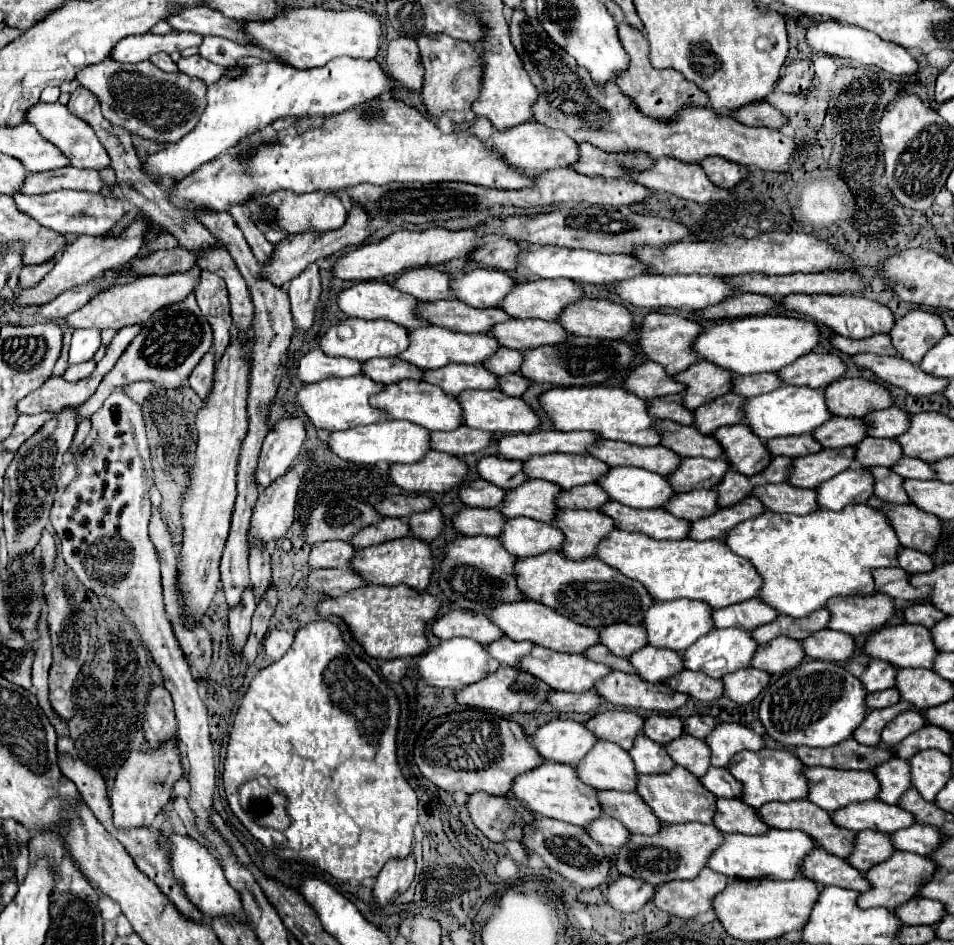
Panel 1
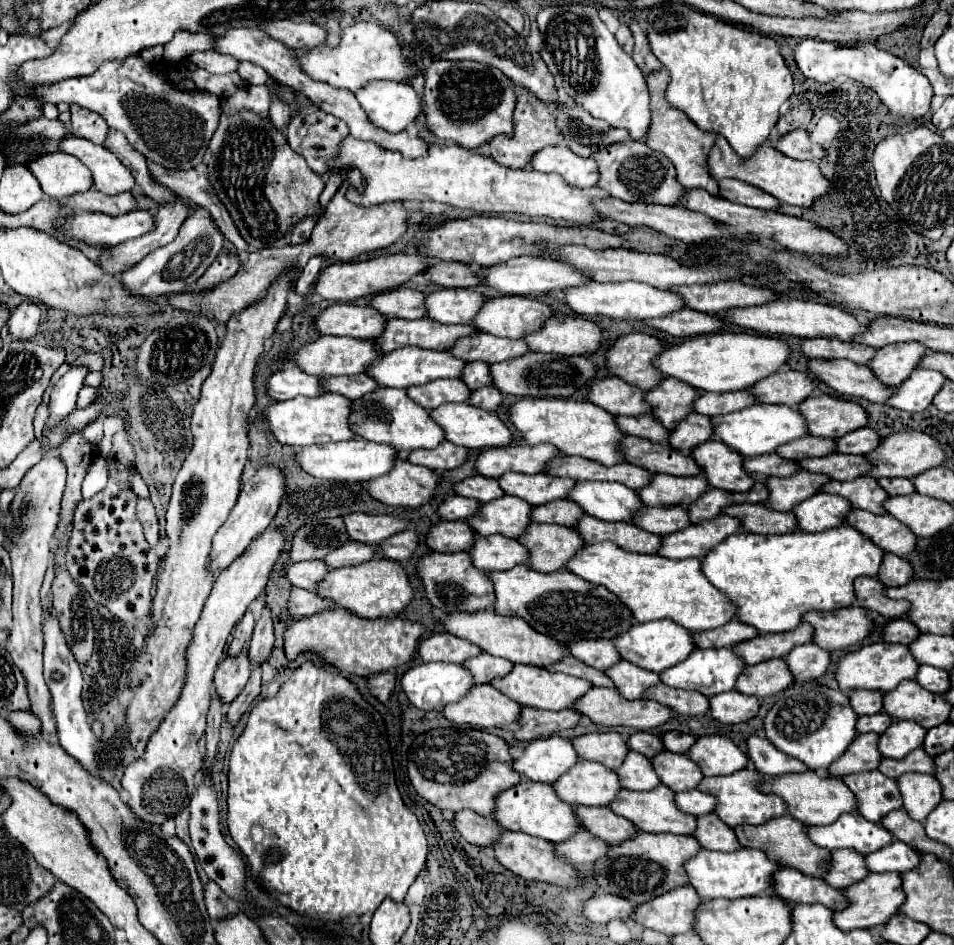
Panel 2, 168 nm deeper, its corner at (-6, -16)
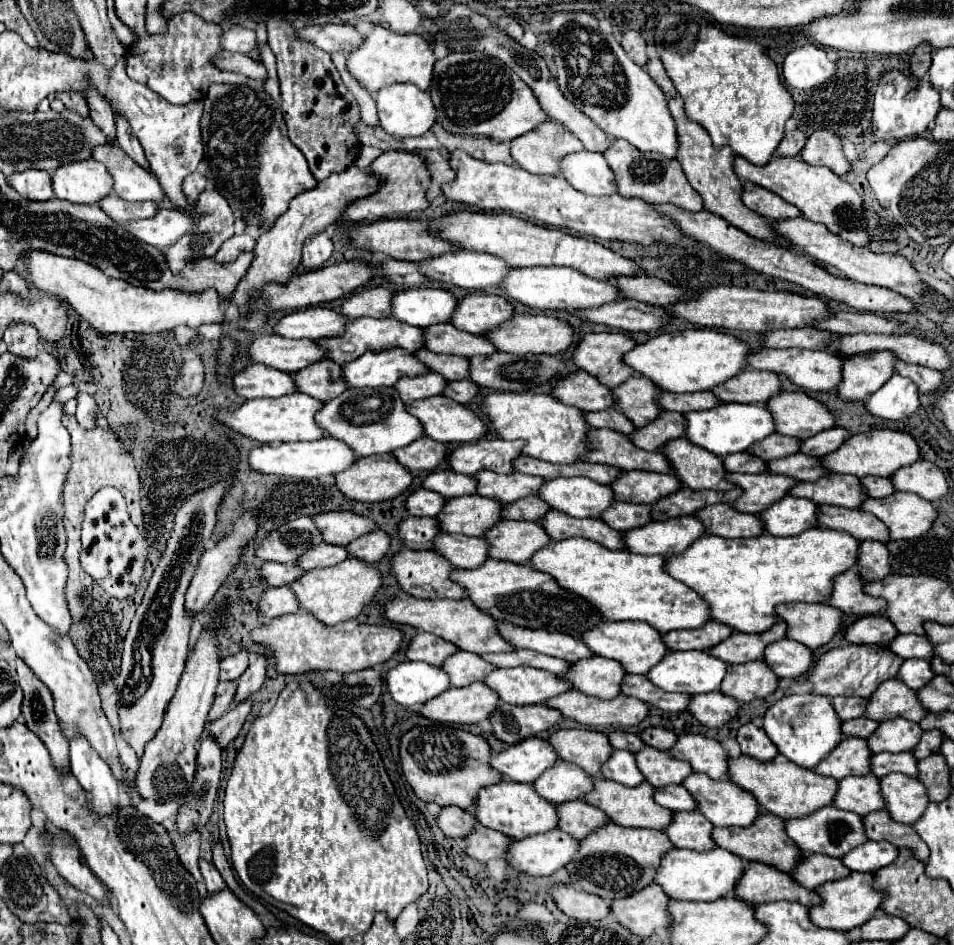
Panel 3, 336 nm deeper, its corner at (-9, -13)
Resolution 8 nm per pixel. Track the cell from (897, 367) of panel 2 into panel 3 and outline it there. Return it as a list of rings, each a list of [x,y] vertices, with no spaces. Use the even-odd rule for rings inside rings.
[[[891,351],[853,355],[845,359],[837,397],[843,401],[863,401],[893,375],[895,359],[897,357]]]

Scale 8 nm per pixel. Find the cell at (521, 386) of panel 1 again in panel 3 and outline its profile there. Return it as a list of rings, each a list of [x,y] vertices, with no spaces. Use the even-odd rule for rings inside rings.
[[[461,379],[461,381],[449,381],[443,393],[457,403],[469,403],[479,393],[479,387],[471,379]]]

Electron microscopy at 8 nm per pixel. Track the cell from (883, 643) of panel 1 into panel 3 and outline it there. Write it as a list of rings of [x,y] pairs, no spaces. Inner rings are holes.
[[[845,645],[845,647],[837,647],[831,649],[827,653],[823,653],[815,665],[811,667],[811,671],[807,673],[807,681],[813,685],[813,693],[815,695],[823,695],[823,697],[837,697],[837,695],[855,695],[855,697],[863,697],[867,699],[869,695],[875,693],[877,685],[881,681],[893,679],[901,667],[903,659],[897,657],[895,653],[891,653],[885,647],[877,647],[877,645]]]

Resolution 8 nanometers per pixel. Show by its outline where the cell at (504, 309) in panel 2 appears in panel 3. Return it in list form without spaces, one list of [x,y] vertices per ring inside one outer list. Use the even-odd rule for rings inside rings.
[[[469,293],[457,301],[457,309],[453,311],[453,327],[479,335],[489,331],[501,321],[507,321],[513,315],[513,307],[507,299],[497,295]]]

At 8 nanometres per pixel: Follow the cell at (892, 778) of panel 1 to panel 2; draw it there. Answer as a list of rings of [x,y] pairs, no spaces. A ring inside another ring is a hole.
[[[878,770],[844,776],[848,788],[858,796],[858,814],[870,822],[880,822],[892,810],[902,808],[896,778],[890,780]]]

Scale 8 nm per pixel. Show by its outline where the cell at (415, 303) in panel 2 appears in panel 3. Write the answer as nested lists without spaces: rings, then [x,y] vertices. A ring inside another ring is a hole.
[[[385,287],[363,289],[363,291],[347,297],[341,303],[339,313],[345,317],[351,317],[351,319],[357,319],[357,317],[375,317],[375,319],[389,317],[391,297],[393,297],[393,293]]]

